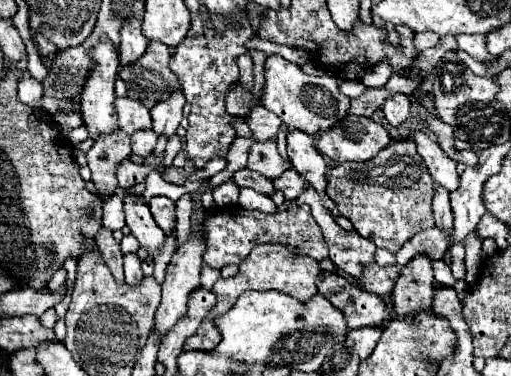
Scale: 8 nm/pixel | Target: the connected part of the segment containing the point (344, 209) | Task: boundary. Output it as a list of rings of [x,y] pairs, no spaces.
[[[392,141],[388,147],[384,147],[374,159],[366,163],[340,163],[330,169],[328,173],[328,185],[326,185],[326,195],[336,201],[340,215],[348,217],[354,225],[354,229],[370,239],[376,247],[388,249],[396,253],[414,233],[422,229],[434,227],[434,217],[432,217],[432,197],[434,197],[434,185],[432,177],[422,161],[422,157],[416,153],[414,141]]]

